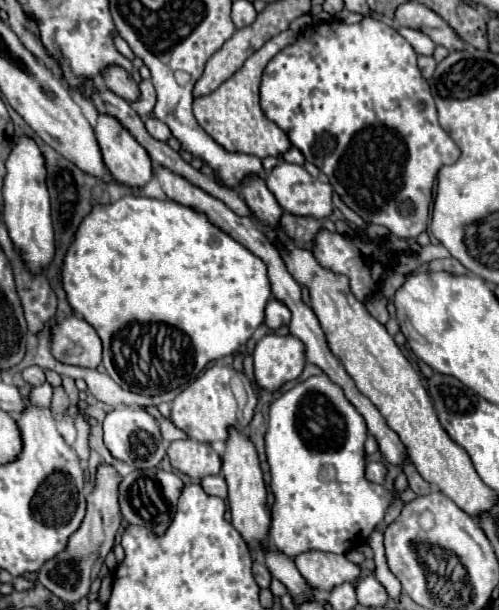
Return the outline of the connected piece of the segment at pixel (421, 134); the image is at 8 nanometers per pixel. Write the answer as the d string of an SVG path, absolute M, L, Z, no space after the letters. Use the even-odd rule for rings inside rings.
M364 17L356 25L346 25L342 21L328 21L328 23L308 27L304 33L298 35L296 43L278 51L278 55L266 65L264 75L262 75L262 83L260 83L260 107L262 107L264 115L270 121L274 121L288 135L290 143L296 149L300 149L300 153L306 157L306 161L314 163L328 177L330 185L340 195L340 199L354 213L358 213L366 223L382 225L390 231L390 235L394 235L398 239L416 239L422 231L426 231L428 215L430 215L430 203L432 203L432 187L434 187L434 179L438 175L438 169L442 165L452 165L460 157L460 149L450 139L450 135L438 125L434 99L430 95L428 81L420 75L420 69L416 65L416 53L414 53L412 45L400 33L396 33L390 25L386 25L378 19Z

